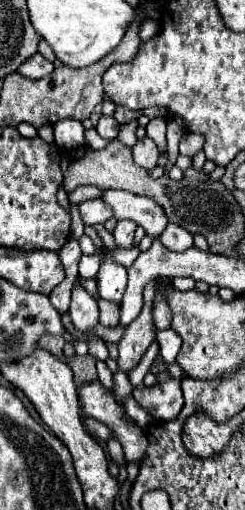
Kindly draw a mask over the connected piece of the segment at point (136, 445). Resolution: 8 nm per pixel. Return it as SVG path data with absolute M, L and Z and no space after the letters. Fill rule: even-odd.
M99 380L85 382L83 386L79 386L79 402L85 416L91 416L103 422L111 430L113 438L119 440L119 444L123 446L127 464L141 466L145 460L149 442L145 438L143 428L129 422L123 404L119 404Z

